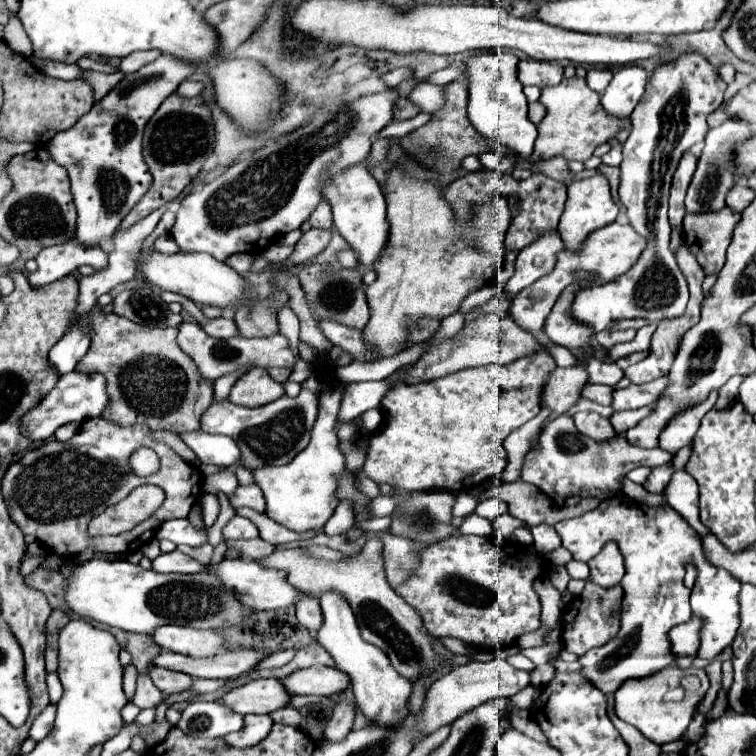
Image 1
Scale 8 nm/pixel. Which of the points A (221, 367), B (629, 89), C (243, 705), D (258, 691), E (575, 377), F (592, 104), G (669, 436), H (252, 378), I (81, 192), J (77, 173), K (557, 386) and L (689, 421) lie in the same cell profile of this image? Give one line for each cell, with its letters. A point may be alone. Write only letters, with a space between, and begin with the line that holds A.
A
B
C D
E K
F
G L
H
I J

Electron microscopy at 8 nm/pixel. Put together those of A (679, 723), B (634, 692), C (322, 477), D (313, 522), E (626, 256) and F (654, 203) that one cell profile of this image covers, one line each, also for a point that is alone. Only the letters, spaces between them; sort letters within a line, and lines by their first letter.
A B
C D
E
F

